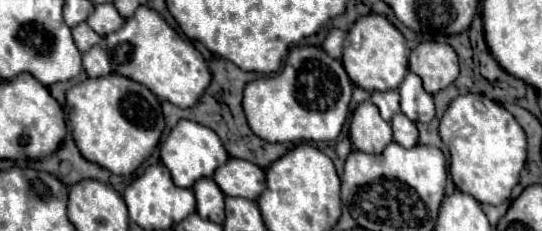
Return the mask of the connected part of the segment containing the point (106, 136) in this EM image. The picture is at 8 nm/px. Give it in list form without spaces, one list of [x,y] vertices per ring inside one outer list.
[[[120,74],[86,78],[84,82],[72,86],[70,92],[66,92],[66,114],[68,110],[72,136],[82,156],[122,176],[134,172],[152,154],[166,126],[160,100],[146,86]]]

